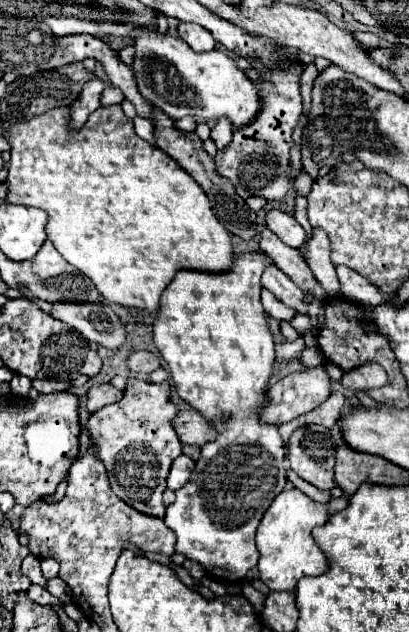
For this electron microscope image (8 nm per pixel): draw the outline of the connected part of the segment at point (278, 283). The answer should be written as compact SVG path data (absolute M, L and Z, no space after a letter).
M268 264L262 274L262 286L268 288L282 304L294 308L300 314L312 316L312 326L318 328L318 320L322 318L322 300L312 300L310 306L304 304L304 292L296 288L296 284L276 268L276 264Z

